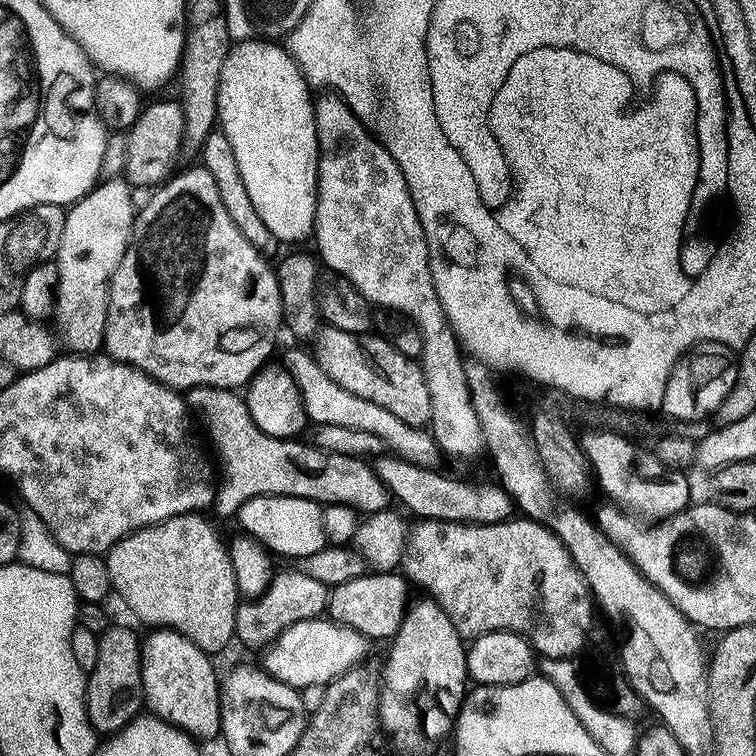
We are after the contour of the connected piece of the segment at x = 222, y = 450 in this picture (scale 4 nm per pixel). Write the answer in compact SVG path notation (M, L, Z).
M198 386L187 389L186 403L195 419L204 423L216 447L216 456L220 459L214 501L214 512L218 515L235 517L236 511L255 496L310 498L321 506L341 504L353 508L358 514L378 512L389 507L388 488L371 463L344 456L343 451L327 452L312 442L300 444L299 439L283 440L262 434L262 430L254 426L247 399L239 391Z

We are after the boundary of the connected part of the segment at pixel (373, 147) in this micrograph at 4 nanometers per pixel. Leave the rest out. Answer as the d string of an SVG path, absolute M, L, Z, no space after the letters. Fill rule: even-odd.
M324 94L332 96L324 96L315 101L316 109L316 137L318 138L318 146L320 147L320 157L316 163L316 223L314 225L314 241L316 240L315 251L318 253L319 259L322 261L325 269L333 268L331 271L337 276L343 276L345 280L350 281L355 288L361 292L368 300L368 303L373 306L381 304L384 308L393 308L393 313L406 316L414 322L414 326L418 326L418 330L424 339L422 346L422 354L418 357L418 363L424 369L424 377L426 378L426 390L430 390L430 406L432 407L432 418L430 421L430 431L436 439L436 447L441 453L449 452L452 456L476 456L479 452L485 451L484 435L482 434L482 426L478 422L478 414L472 405L470 398L470 390L466 382L466 370L464 369L465 359L462 357L462 346L457 339L452 327L448 325L446 314L442 310L442 302L438 298L438 294L434 290L434 282L432 281L432 271L428 265L428 247L426 246L426 238L422 230L422 222L416 213L416 207L412 201L412 192L406 186L406 178L402 174L402 170L398 166L398 162L392 155L388 153L387 148L379 139L376 140L370 133L364 129L364 124L359 120L357 113L350 107L347 99L336 97L336 94Z

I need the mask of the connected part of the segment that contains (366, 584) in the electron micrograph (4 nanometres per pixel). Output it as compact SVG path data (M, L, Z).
M399 571L373 572L352 578L350 582L335 585L328 593L327 615L337 624L358 630L358 634L367 636L369 641L391 641L402 626L408 612L410 584Z

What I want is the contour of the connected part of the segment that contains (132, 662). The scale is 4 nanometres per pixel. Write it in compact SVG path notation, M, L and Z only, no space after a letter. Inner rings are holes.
M139 635L133 640L100 640L98 642L98 662L94 670L87 673L88 720L97 733L120 732L132 719L141 715L146 704L140 661L141 647L142 640Z

